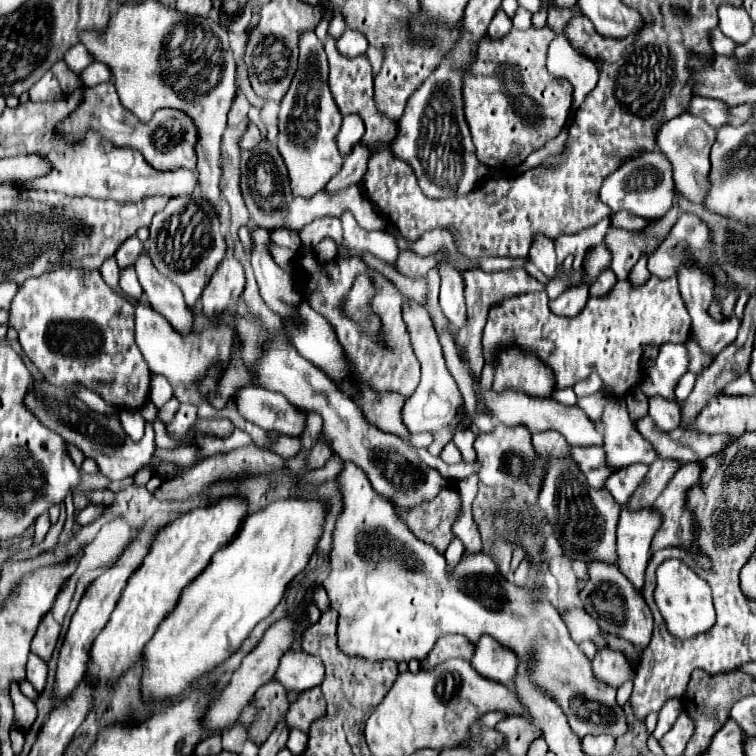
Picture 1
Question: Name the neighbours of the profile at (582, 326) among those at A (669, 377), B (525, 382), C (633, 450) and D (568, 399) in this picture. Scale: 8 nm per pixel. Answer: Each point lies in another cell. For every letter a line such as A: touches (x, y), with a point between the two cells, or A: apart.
A: touches (671, 342)
B: touches (530, 356)
C: touches (616, 396)
D: touches (563, 387)

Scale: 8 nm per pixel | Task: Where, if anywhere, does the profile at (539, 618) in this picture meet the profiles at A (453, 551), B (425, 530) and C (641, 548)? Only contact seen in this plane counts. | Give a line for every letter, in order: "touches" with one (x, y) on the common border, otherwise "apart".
A: touches (446, 566)
B: touches (413, 533)
C: apart

